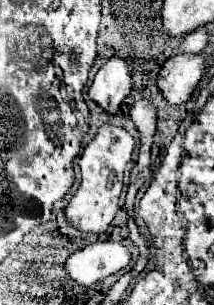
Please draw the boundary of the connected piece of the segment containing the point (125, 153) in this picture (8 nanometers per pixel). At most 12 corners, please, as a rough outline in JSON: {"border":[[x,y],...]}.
{"border":[[104,123],[80,157],[66,207],[76,229],[104,233],[118,211],[134,137]]}

